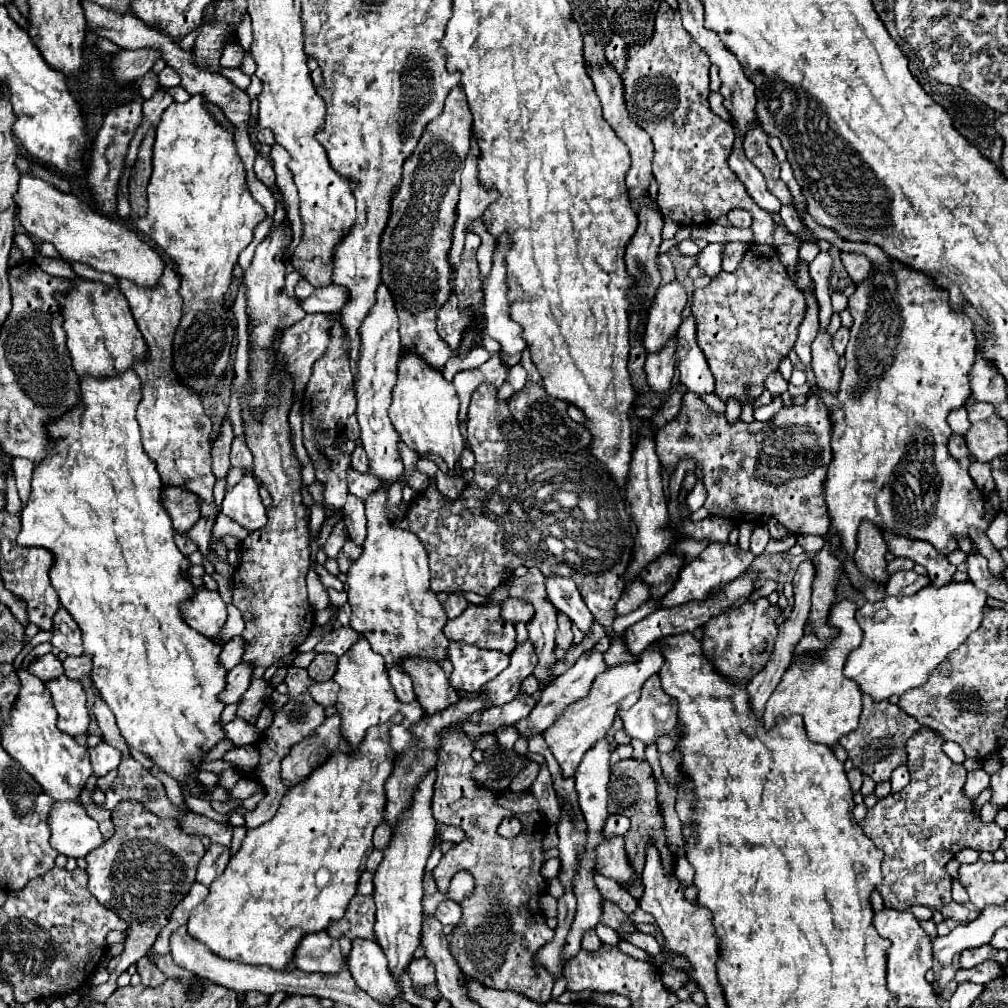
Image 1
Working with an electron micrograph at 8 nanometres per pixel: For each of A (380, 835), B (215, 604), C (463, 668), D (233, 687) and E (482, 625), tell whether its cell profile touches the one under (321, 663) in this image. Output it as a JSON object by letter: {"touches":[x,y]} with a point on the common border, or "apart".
{"A":"apart","B":"apart","C":"apart","D":"apart","E":"apart"}

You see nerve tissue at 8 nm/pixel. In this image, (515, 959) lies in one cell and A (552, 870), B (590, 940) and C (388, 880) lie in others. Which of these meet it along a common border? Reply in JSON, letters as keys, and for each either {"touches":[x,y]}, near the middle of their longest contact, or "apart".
{"A":{"touches":[541,872]},"B":"apart","C":{"touches":[432,799]}}

